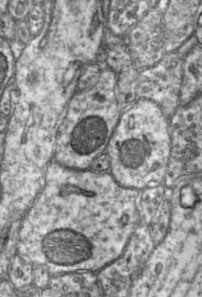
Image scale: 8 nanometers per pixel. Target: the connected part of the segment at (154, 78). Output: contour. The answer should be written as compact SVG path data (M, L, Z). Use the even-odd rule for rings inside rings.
M165 52L156 65L139 70L137 78L137 97L157 103L169 120L180 106L183 59L177 52Z

